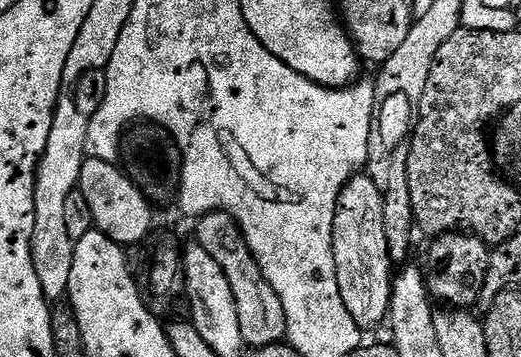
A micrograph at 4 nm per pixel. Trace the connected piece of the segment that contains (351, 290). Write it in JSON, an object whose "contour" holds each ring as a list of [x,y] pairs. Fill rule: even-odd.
{"contour":[[[359,175],[344,188],[334,216],[334,242],[332,251],[336,259],[336,279],[340,283],[340,299],[358,328],[374,329],[387,320],[390,312],[392,262],[388,251],[388,231],[384,231],[384,199],[380,187],[368,175]]]}

